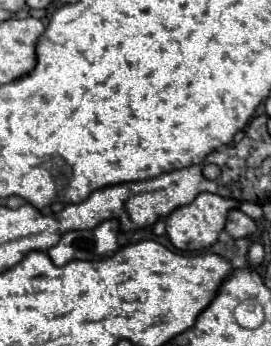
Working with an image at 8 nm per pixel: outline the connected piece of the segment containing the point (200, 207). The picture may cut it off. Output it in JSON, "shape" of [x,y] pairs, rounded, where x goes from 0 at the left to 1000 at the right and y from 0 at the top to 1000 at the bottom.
{"shape":[[[738,558],[701,592],[657,598],[649,610],[627,616],[613,630],[613,679],[635,697],[635,708],[668,728],[756,723],[782,702],[797,702],[812,668],[827,662],[841,610],[871,592],[878,587],[856,581],[856,575],[827,575],[827,569],[790,564],[790,558]]]}

